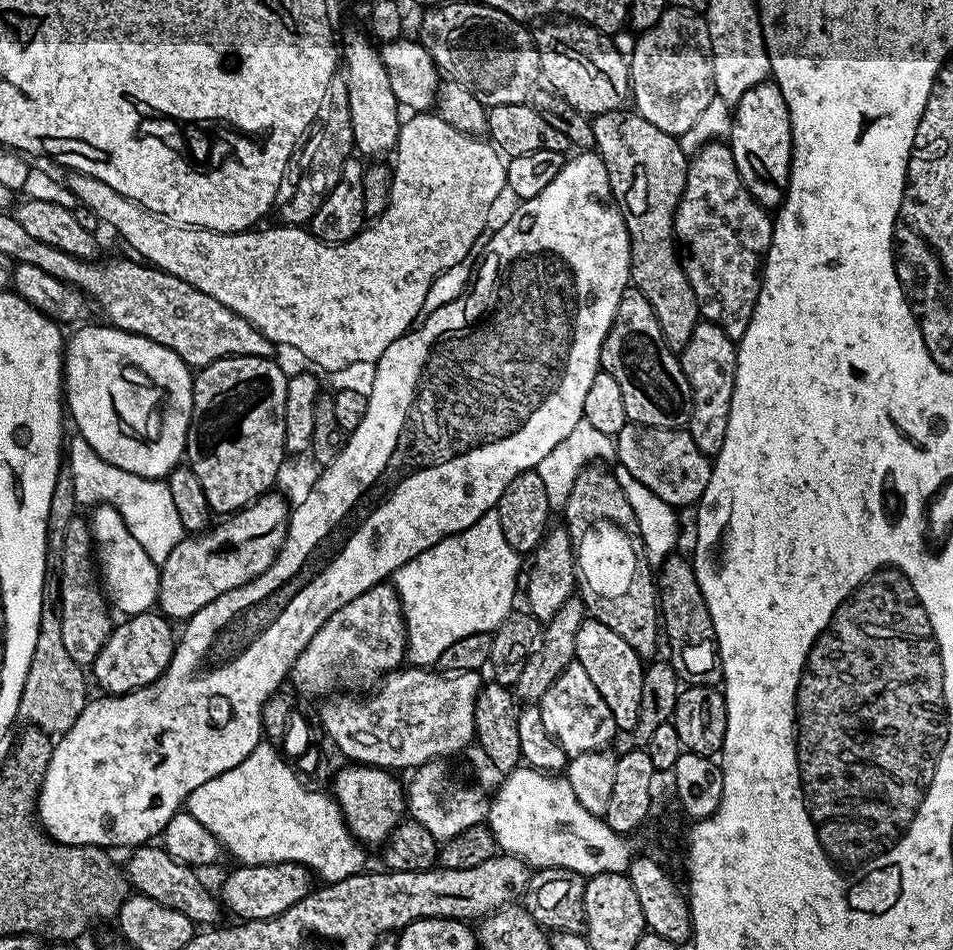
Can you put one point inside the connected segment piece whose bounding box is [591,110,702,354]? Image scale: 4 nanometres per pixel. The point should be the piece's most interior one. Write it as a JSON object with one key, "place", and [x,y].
{"place":[646,168]}

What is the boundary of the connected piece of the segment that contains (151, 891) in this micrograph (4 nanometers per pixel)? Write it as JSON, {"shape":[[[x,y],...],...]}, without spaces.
{"shape":[[[137,846],[131,849],[129,856],[132,857],[128,860],[126,880],[139,895],[149,896],[151,900],[162,906],[170,906],[170,910],[178,910],[186,914],[186,918],[190,918],[193,925],[216,926],[221,923],[221,905],[217,897],[215,895],[212,897],[208,893],[207,886],[196,877],[199,876],[197,869],[181,864],[162,846]]]}

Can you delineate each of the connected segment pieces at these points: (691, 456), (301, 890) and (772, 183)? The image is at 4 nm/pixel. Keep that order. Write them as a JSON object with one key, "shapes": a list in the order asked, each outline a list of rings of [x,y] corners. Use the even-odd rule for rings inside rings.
{"shapes":[[[[629,422],[622,426],[622,430],[615,438],[616,457],[615,459],[642,486],[654,490],[662,502],[671,504],[677,510],[684,507],[695,506],[700,503],[702,494],[710,482],[713,461],[698,450],[694,438],[683,428],[659,428],[658,426],[642,426]]],[[[282,862],[281,864],[246,864],[236,866],[221,886],[219,895],[222,904],[236,915],[237,921],[245,920],[269,920],[294,906],[303,896],[313,891],[313,877],[307,868],[301,864]],[[224,895],[224,900],[223,896]]],[[[765,82],[754,86],[750,90],[746,90],[746,94],[742,94],[742,98],[734,105],[732,114],[732,131],[730,133],[730,147],[734,154],[734,164],[738,166],[738,174],[742,178],[742,182],[746,186],[746,190],[750,193],[763,208],[769,210],[779,209],[780,205],[784,202],[784,191],[788,189],[788,175],[792,169],[792,119],[790,118],[790,110],[786,98],[781,94],[780,88],[774,82]]]]}

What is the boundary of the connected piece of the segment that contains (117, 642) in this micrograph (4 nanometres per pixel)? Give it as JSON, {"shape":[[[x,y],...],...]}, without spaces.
{"shape":[[[159,611],[138,613],[120,621],[113,627],[106,646],[102,646],[98,658],[90,666],[91,679],[94,684],[96,679],[97,686],[101,688],[99,691],[114,696],[132,692],[157,680],[166,670],[174,647],[173,625]]]}

